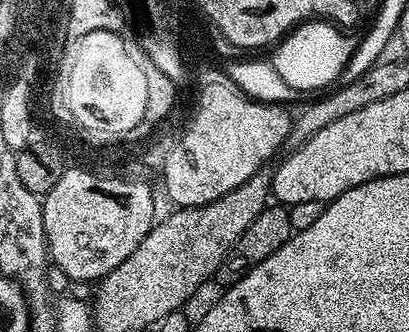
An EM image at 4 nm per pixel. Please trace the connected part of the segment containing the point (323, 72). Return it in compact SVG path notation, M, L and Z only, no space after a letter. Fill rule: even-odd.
M312 20L294 28L275 49L276 56L272 58L273 66L278 74L292 88L299 92L316 90L339 79L345 66L356 49L357 39L342 32L331 23Z

